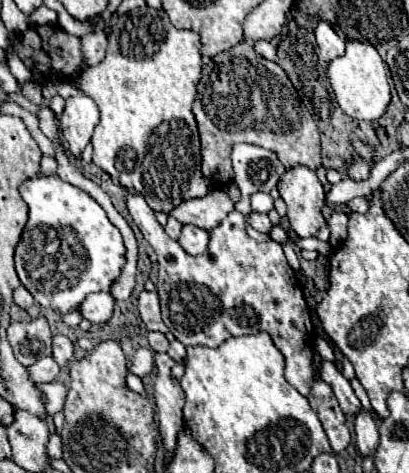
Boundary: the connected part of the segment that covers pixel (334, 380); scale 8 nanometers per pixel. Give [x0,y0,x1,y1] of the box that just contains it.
[320,361,360,415]

